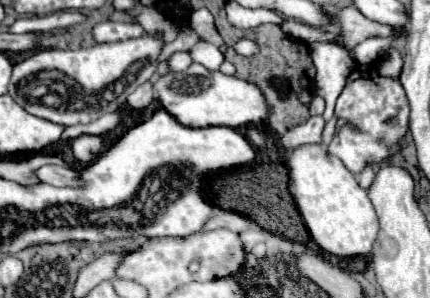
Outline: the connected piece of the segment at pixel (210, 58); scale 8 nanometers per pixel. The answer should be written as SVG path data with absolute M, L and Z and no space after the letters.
M200 41L198 45L194 45L192 51L190 51L190 55L192 55L192 59L194 59L196 63L204 65L204 67L210 69L210 71L218 71L218 67L220 67L222 61L224 61L222 51L220 51L216 45L206 43L206 41Z

